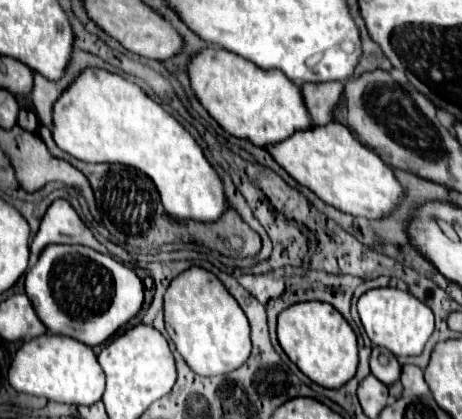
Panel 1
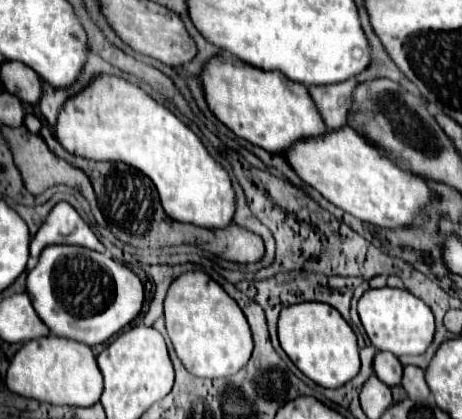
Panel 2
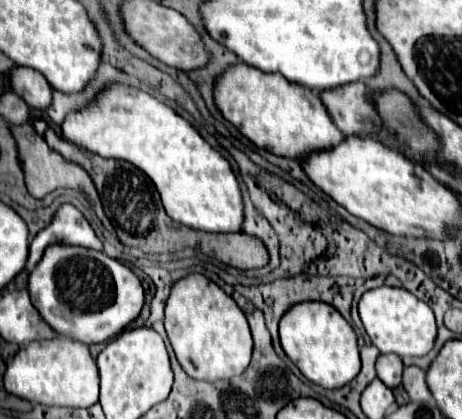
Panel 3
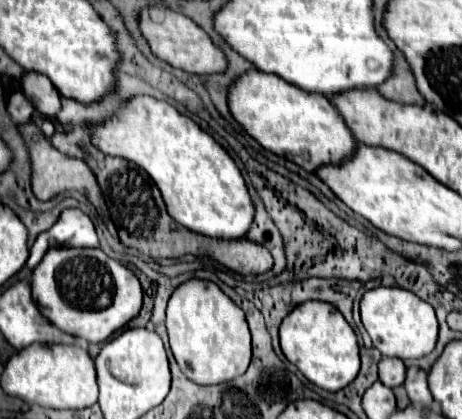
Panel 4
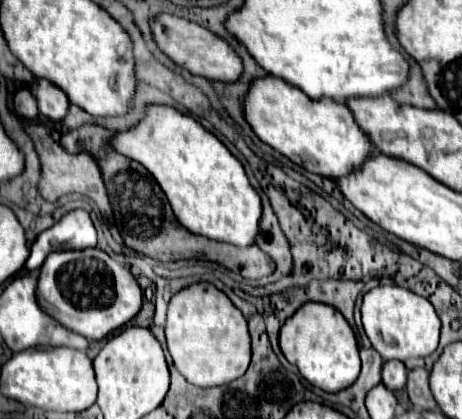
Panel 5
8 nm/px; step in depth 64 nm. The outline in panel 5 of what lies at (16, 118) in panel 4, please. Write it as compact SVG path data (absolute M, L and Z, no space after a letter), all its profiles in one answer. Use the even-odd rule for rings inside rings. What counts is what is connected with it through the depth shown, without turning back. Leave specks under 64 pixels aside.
M28 88L18 90L12 98L12 104L14 104L14 112L18 114L20 120L34 120L40 114L38 106L36 106L36 100L32 98Z

